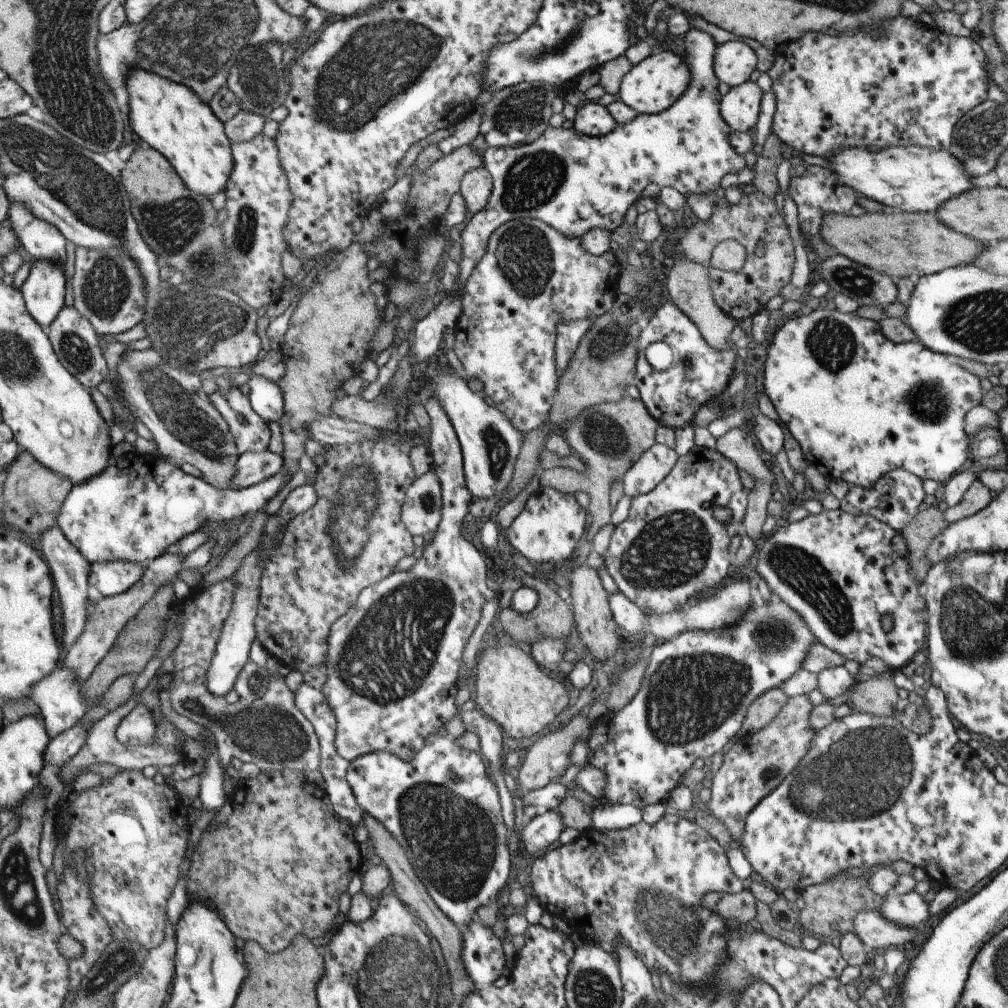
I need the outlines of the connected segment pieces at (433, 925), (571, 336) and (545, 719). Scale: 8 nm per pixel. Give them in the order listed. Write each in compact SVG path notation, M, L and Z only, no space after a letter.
M366 811L363 812L363 817L361 822L362 826L368 830L369 838L372 847L375 850L375 854L382 859L382 863L389 868L391 878L393 881L394 891L398 898L405 904L408 905L426 924L428 932L436 940L438 940L444 958L446 960L447 966L449 968L449 973L451 976L452 989L454 992L453 998L462 1004L463 1000L471 993L475 991L475 986L473 982L469 979L467 970L464 968L463 960L461 959L462 949L463 949L463 936L456 926L439 908L438 905L432 900L432 897L428 894L426 887L422 884L420 878L414 869L412 868L412 863L407 857L404 848L400 846L396 838L392 836L391 832L386 830L386 827L379 821L376 820L372 815L369 815Z
M580 319L571 323L561 321L557 326L557 341L555 342L555 361L559 380L564 376L580 340L588 332L594 319Z
M514 642L498 648L488 647L476 668L477 707L500 724L504 735L512 738L532 738L540 734L568 706L569 693L563 680L544 670L528 650Z

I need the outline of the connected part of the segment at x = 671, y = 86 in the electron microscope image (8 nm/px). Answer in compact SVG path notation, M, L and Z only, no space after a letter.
M663 47L663 51L653 52L625 74L618 94L620 101L630 108L634 108L640 114L655 115L668 110L688 90L690 81L691 72L685 58Z

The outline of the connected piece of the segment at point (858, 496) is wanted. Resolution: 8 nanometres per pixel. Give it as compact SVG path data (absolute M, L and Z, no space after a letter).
M900 467L881 476L872 488L852 485L841 500L840 509L855 515L870 515L891 526L895 531L902 531L920 512L920 506L927 495L922 487L922 479L913 472Z

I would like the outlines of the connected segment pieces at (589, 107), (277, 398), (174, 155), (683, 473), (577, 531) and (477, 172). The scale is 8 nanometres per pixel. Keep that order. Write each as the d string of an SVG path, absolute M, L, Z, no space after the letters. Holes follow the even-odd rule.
M590 101L577 110L573 119L573 128L582 135L599 137L614 130L618 123L605 106Z
M250 376L249 399L252 410L261 416L268 424L279 422L284 410L284 401L280 387L266 377Z
M130 71L127 74L125 88L129 94L127 128L135 134L135 138L163 154L195 198L202 195L212 198L220 191L225 192L234 166L231 140L225 133L224 123L213 113L211 106L185 84L165 79L150 71Z
M694 445L686 454L680 455L670 474L649 493L631 500L630 514L615 525L604 566L616 583L617 590L648 613L673 613L686 604L699 599L702 593L724 582L733 573L728 544L732 536L743 531L743 518L747 511L749 490L738 478L737 464L722 456L716 449ZM717 506L728 507L733 513L732 522L720 524L714 518Z
M539 485L538 490L528 500L505 534L509 543L537 565L551 564L559 566L572 556L572 552L581 544L582 534L586 530L586 509L580 506L574 493L563 493L552 487Z
M484 166L472 169L463 176L460 193L466 201L470 215L486 208L492 187L491 174Z

